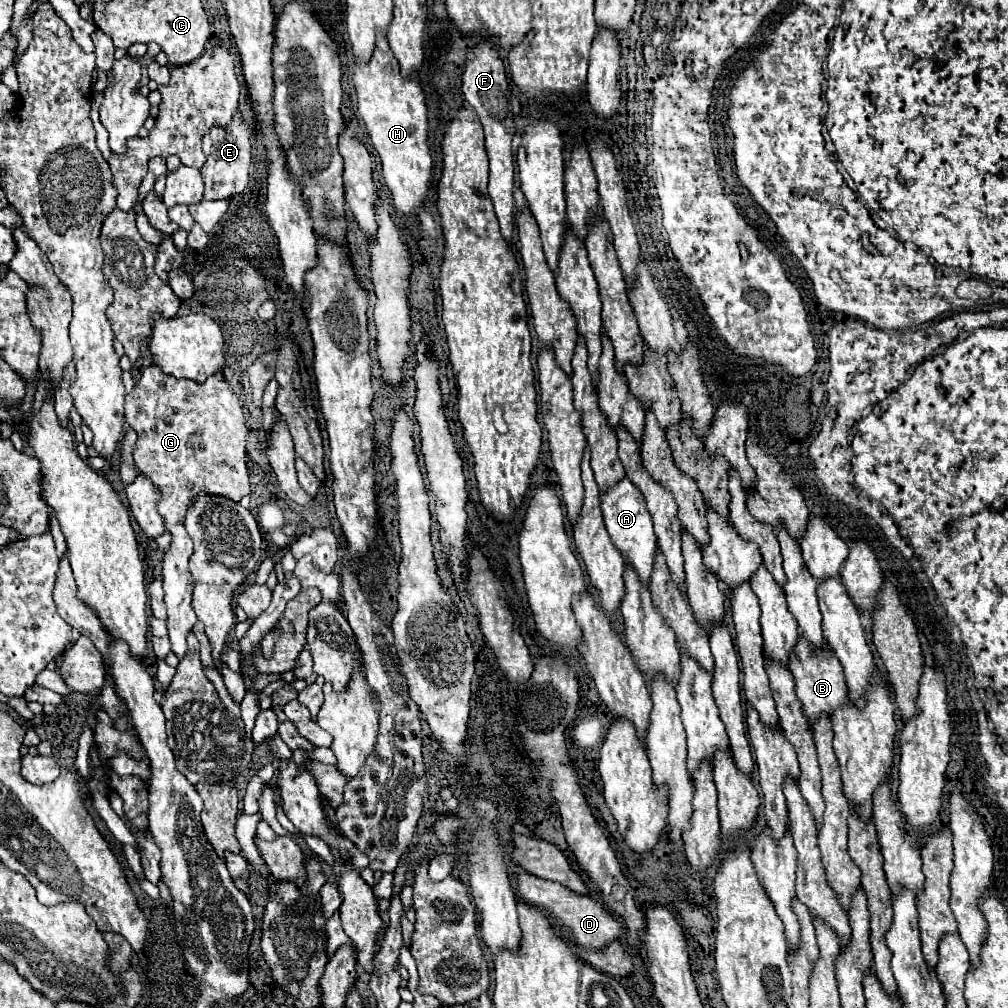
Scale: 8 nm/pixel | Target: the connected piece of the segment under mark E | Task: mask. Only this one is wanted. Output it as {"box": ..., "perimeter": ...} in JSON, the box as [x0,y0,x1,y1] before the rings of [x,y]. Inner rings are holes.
{"box":[200,115,252,199],"perimeter":[[[236,115],[226,129],[212,129],[204,135],[202,147],[206,153],[206,163],[200,169],[204,179],[204,199],[228,199],[232,195],[238,195],[244,191],[248,183],[248,167],[252,159],[250,151],[250,131],[248,125],[242,121],[240,115]]]}

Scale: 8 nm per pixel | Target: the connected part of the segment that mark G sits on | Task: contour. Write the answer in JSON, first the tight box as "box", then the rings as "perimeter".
{"box":[126,367,250,659],"perimeter":[[[152,367],[146,369],[146,373],[140,377],[140,383],[136,389],[132,389],[130,395],[126,395],[126,419],[138,433],[138,443],[134,447],[134,461],[136,467],[148,475],[162,491],[162,499],[158,503],[158,511],[164,517],[164,527],[172,533],[172,545],[164,557],[164,571],[162,571],[162,583],[164,583],[164,601],[168,609],[168,637],[172,645],[172,653],[176,653],[178,659],[184,659],[188,653],[186,647],[186,635],[196,623],[196,615],[190,607],[192,601],[192,577],[188,575],[188,559],[192,555],[192,539],[188,533],[184,533],[184,515],[188,503],[198,495],[198,491],[204,487],[210,493],[230,497],[234,501],[240,501],[244,495],[250,493],[248,483],[248,469],[246,469],[246,425],[242,415],[242,405],[238,397],[234,395],[232,387],[226,379],[206,379],[206,383],[194,383],[188,379],[176,379],[174,375],[165,374],[160,367],[155,370],[155,375],[150,373]]]}

